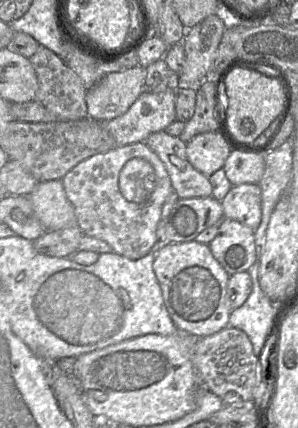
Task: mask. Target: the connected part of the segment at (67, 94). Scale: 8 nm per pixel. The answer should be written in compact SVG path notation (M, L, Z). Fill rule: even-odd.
M40 45L37 51L28 58L37 77L35 101L40 102L60 121L78 120L88 117L86 91L80 77L53 51Z

